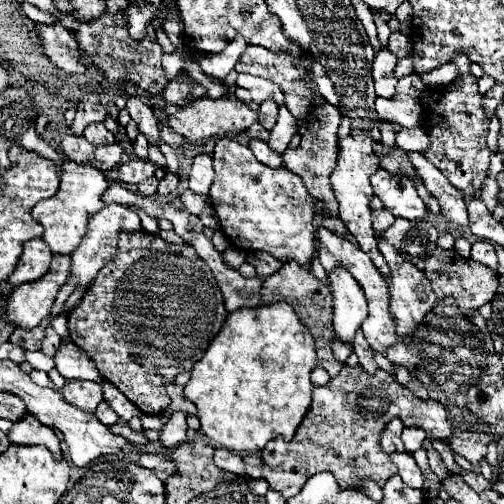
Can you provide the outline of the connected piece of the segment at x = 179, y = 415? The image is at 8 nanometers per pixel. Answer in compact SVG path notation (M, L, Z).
M173 412L169 422L163 426L159 442L165 448L177 448L179 444L183 444L185 432L187 432L187 414L185 412Z

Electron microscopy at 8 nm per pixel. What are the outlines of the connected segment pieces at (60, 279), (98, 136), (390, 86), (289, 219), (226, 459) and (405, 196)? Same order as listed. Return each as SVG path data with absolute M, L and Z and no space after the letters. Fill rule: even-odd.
M55 254L51 270L41 276L41 280L21 284L7 298L7 318L19 328L35 328L49 316L59 288L67 282L71 274L71 256Z
M103 122L91 124L91 144L105 146L105 144L113 144L113 142L115 142L115 136L103 126Z
M389 50L377 52L373 60L373 82L375 82L375 94L381 98L393 98L395 96L395 84L397 78L393 74L397 64L397 56Z
M221 138L215 144L213 152L213 166L215 166L215 182L209 190L211 204L219 216L219 224L223 228L223 234L229 238L233 246L245 252L269 252L271 256L279 260L297 260L305 268L311 262L311 256L315 252L315 228L313 228L313 216L317 212L311 194L307 192L301 176L293 174L287 168L267 168L265 164L259 164L253 156L253 152L247 146L241 146L239 142L231 138Z
M215 448L213 462L215 462L217 468L227 470L227 472L233 472L233 474L245 472L245 464L243 464L241 456L237 456L233 452L227 452L227 448Z
M379 168L371 176L371 188L373 188L373 194L383 202L383 206L397 218L419 222L429 212L409 178L403 178L403 176L399 178Z

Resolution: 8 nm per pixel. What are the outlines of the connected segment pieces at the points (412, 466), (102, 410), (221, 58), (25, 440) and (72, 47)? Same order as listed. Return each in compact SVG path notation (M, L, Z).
M395 452L391 454L391 460L397 464L399 468L399 476L401 480L409 486L409 488L417 488L417 490L423 490L423 476L421 476L421 470L419 466L415 464L413 456L409 452Z
M105 402L99 404L95 416L97 416L103 424L107 424L107 426L113 426L113 424L117 422L117 414L115 414L115 410L113 410L109 404L105 404Z
M235 36L235 40L229 42L227 48L225 48L221 54L201 56L201 58L199 58L199 64L201 64L201 68L203 68L203 72L205 72L207 76L225 80L227 74L235 68L237 60L239 60L239 56L243 54L245 48L247 48L247 42L243 40L243 36Z
M25 414L19 422L15 422L7 432L7 438L11 444L45 444L57 460L61 458L61 440L57 434L51 428L39 424L39 420L35 420L31 414Z
M61 24L45 26L43 32L37 32L39 44L43 46L47 58L65 70L67 74L87 74L87 66L79 56L79 44Z

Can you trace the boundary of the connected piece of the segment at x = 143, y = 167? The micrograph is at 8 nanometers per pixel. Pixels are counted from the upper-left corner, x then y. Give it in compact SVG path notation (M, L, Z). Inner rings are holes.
M131 158L129 162L123 162L119 166L119 174L117 180L121 184L139 184L141 180L149 178L155 174L155 170L159 165L154 164L151 160L139 160L139 158Z

